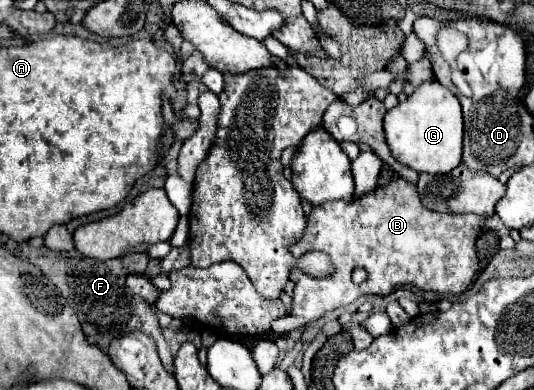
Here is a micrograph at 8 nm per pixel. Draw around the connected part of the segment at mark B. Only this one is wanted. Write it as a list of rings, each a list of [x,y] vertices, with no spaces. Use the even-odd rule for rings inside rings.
[[[398,178],[390,184],[376,188],[360,198],[346,200],[332,200],[324,202],[312,208],[310,216],[306,218],[306,228],[300,236],[300,240],[290,244],[290,252],[294,252],[296,258],[304,256],[306,252],[320,250],[330,256],[332,274],[324,278],[314,278],[300,268],[290,270],[290,280],[294,282],[294,294],[292,294],[292,312],[288,312],[284,318],[272,322],[272,332],[282,336],[290,330],[302,328],[308,322],[318,320],[324,312],[348,306],[358,296],[364,294],[390,294],[390,286],[402,286],[402,284],[414,284],[420,290],[432,290],[440,294],[462,294],[468,290],[468,286],[474,282],[474,276],[478,272],[478,256],[476,256],[476,240],[480,236],[480,230],[488,218],[478,214],[440,214],[424,208],[420,202],[420,196],[416,192],[416,184]],[[354,268],[364,268],[368,272],[366,282],[356,286],[352,282]]]

